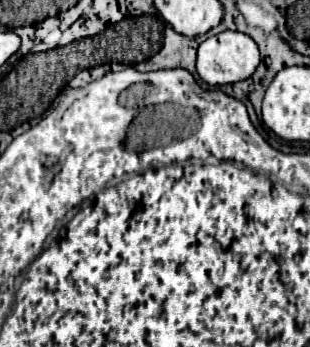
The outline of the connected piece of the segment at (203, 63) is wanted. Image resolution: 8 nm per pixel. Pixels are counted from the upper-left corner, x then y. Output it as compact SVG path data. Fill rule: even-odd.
M229 30L221 32L217 36L207 38L197 50L197 72L211 86L247 80L255 72L259 62L261 62L261 56L259 56L257 42L243 32L229 32Z

